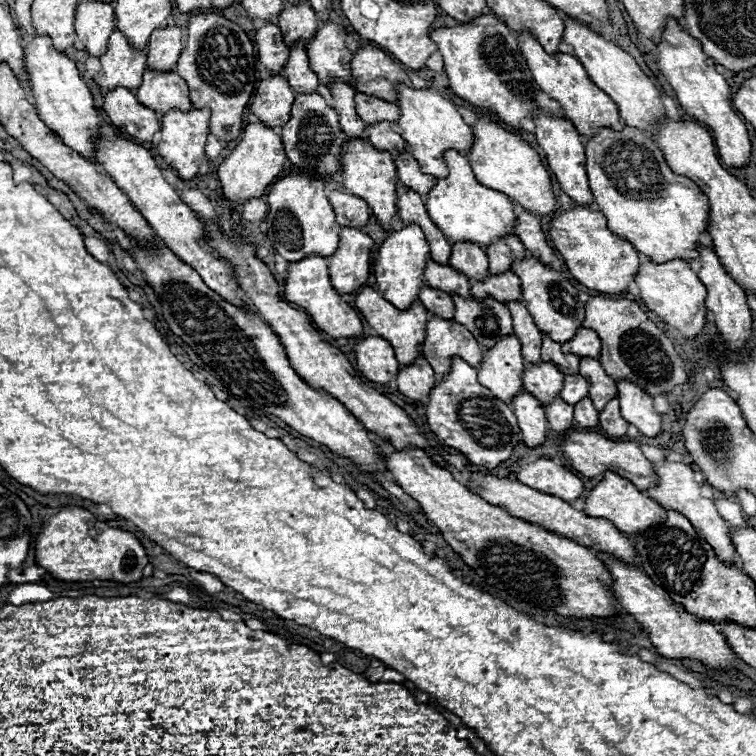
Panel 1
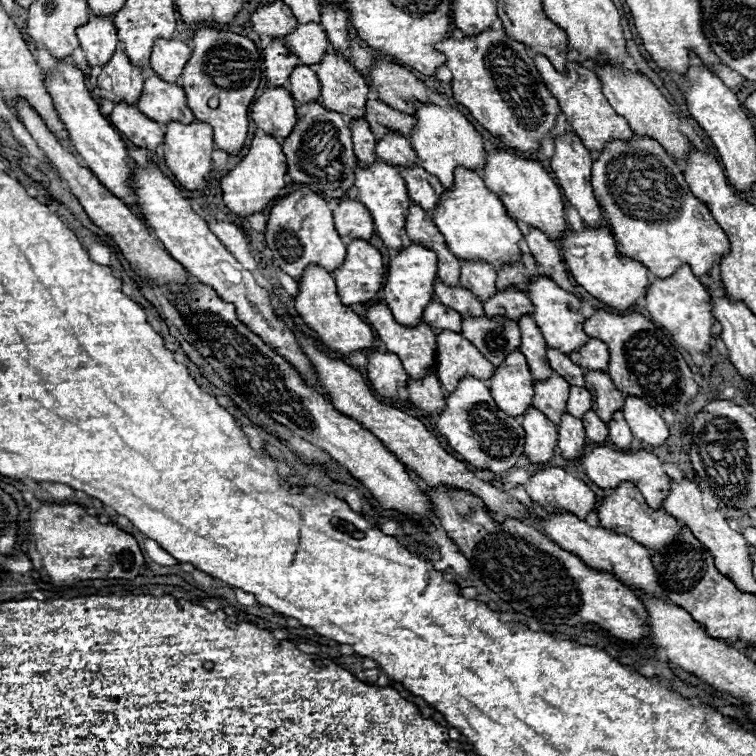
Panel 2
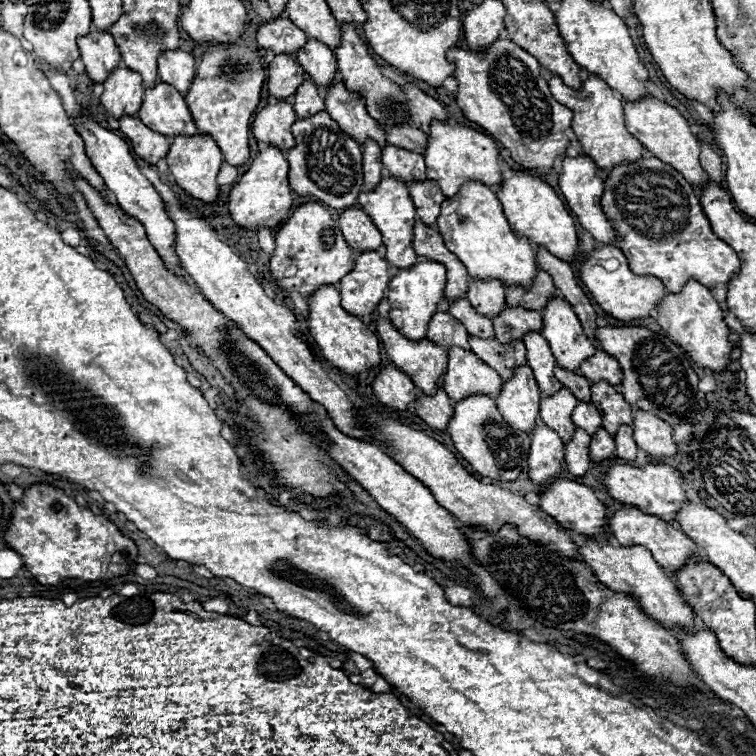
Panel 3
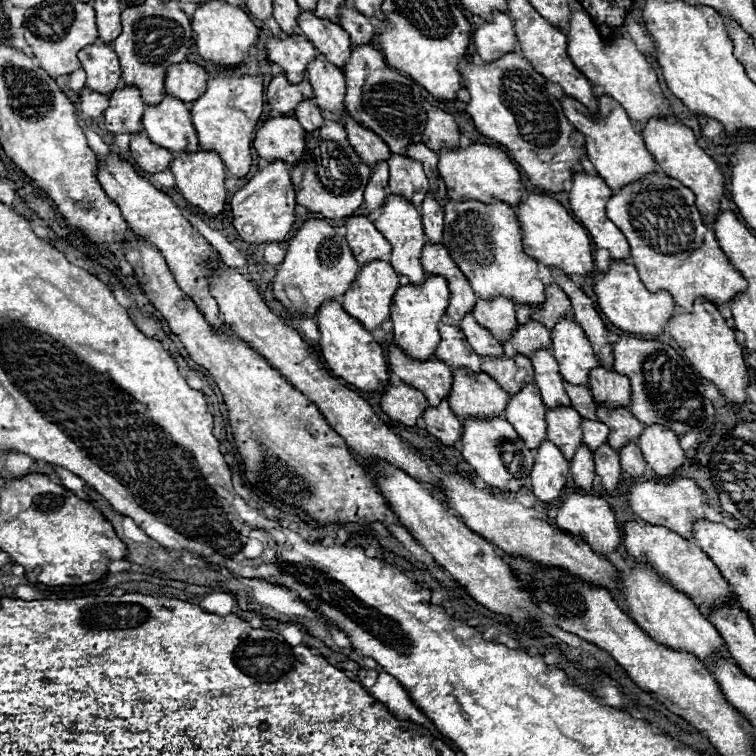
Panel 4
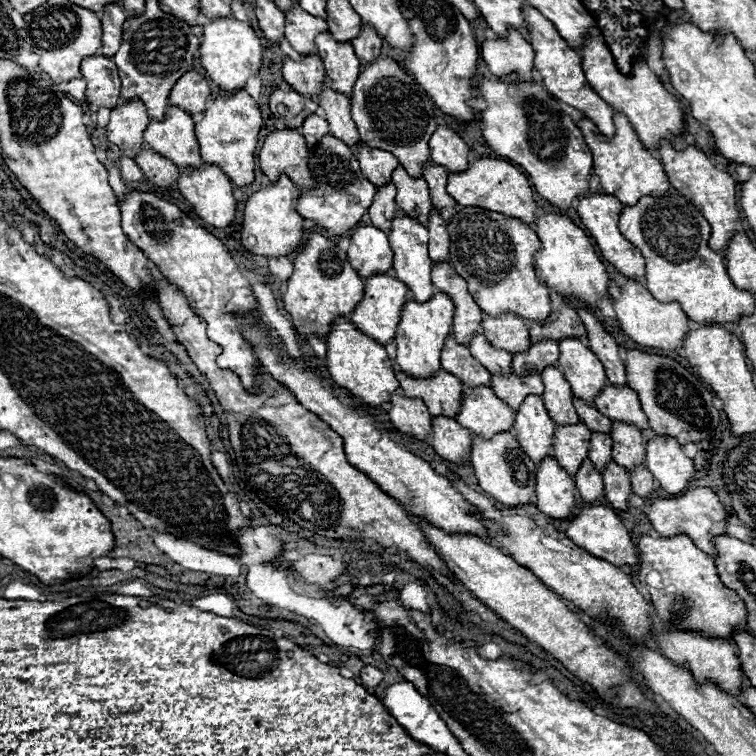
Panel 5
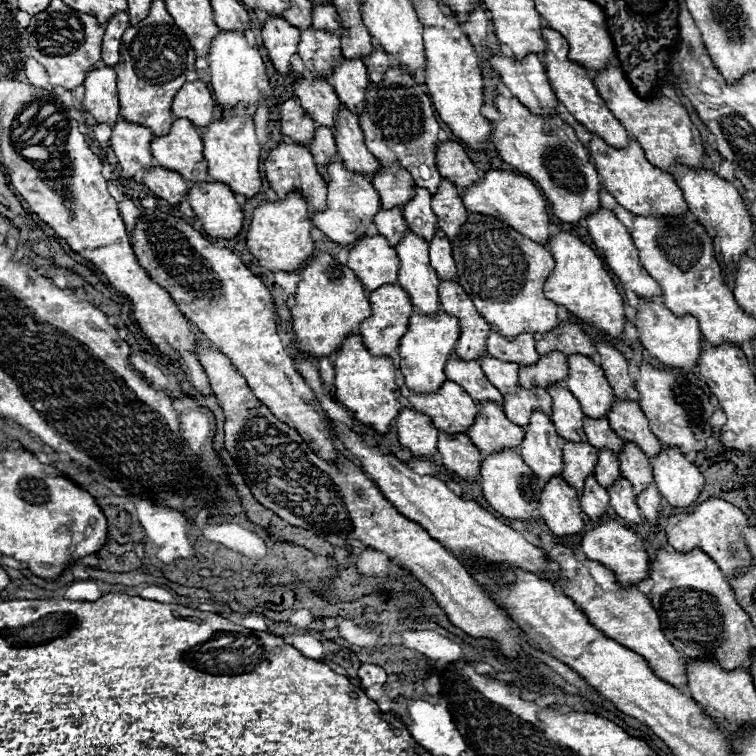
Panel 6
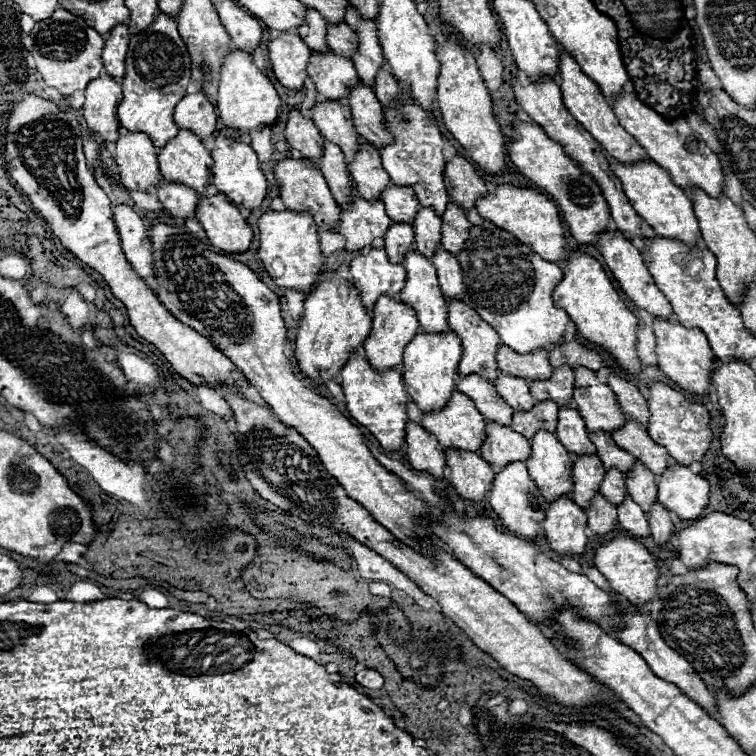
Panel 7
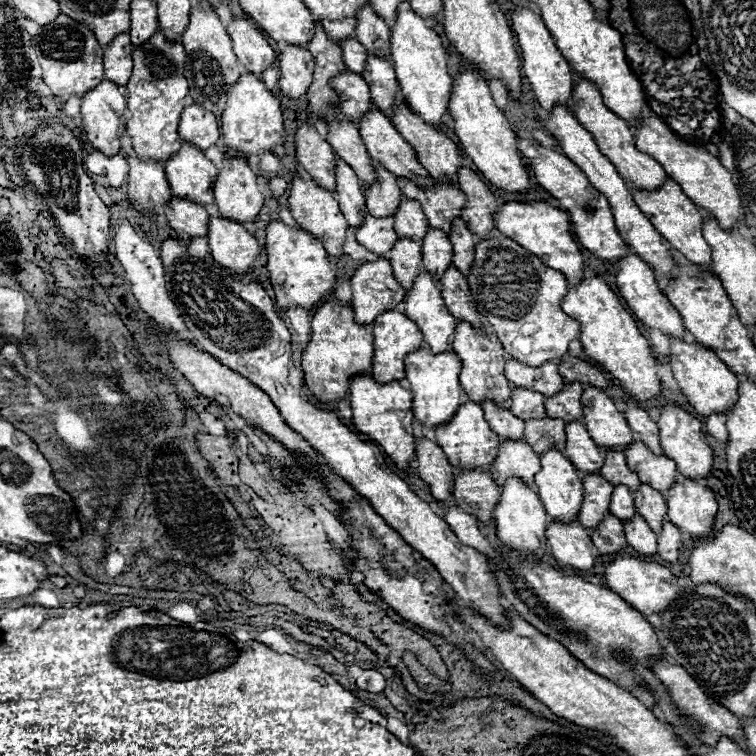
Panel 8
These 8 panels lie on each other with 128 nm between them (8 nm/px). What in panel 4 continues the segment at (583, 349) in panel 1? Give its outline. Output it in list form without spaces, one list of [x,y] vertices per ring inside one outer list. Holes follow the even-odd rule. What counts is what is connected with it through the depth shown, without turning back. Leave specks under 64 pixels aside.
[[[602,366],[594,368],[590,372],[590,384],[594,402],[606,408],[628,408],[632,398],[632,388],[626,376],[618,376],[612,370],[606,370]]]

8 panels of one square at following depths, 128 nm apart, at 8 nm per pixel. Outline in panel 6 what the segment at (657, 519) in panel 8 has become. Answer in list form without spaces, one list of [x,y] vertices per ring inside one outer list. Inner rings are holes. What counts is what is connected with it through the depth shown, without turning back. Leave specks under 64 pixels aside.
[[[626,442],[624,450],[622,450],[622,454],[618,454],[618,458],[620,458],[622,476],[632,484],[636,496],[638,496],[638,492],[642,492],[642,488],[648,488],[654,482],[650,460],[636,444]]]

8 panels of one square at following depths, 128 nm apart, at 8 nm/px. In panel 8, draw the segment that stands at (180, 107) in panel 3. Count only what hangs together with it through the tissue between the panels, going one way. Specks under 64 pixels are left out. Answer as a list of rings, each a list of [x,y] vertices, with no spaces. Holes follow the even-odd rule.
[[[182,144],[180,152],[172,156],[166,164],[166,176],[172,188],[172,194],[196,204],[214,202],[214,180],[218,176],[216,166],[206,160],[204,152],[190,144]]]

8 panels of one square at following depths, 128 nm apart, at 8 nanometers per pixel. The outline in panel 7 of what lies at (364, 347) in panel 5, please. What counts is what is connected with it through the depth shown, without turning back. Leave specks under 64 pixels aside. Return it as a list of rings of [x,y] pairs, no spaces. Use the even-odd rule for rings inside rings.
[[[352,354],[348,364],[342,368],[340,374],[340,386],[346,396],[346,408],[350,416],[366,426],[374,438],[380,442],[380,446],[388,452],[402,450],[406,442],[406,402],[408,394],[402,384],[402,374],[398,370],[386,370],[386,372],[376,372],[372,366],[364,360],[360,354]]]

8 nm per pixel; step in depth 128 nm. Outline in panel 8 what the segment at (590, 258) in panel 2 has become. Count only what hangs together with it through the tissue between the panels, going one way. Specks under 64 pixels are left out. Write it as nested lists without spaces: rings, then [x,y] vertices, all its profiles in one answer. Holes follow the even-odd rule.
[[[678,338],[670,340],[670,366],[676,382],[680,384],[682,392],[686,394],[688,402],[694,410],[702,416],[710,414],[726,414],[734,408],[734,400],[738,398],[738,376],[728,370],[728,366],[708,348],[700,344],[690,344]]]

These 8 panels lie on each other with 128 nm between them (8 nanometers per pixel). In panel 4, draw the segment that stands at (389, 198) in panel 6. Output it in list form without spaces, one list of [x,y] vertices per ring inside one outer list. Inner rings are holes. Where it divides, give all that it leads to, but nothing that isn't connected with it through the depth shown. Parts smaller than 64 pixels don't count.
[[[348,114],[344,116],[344,122],[346,122],[348,140],[350,140],[352,148],[358,152],[358,156],[362,156],[362,162],[366,166],[374,168],[374,164],[378,164],[378,162],[388,162],[390,150],[372,130],[356,124],[354,118]]]

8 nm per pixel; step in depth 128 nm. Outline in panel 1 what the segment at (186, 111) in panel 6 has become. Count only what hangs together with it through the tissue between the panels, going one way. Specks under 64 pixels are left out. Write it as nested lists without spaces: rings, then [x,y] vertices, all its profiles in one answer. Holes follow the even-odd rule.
[[[166,26],[152,32],[148,42],[148,68],[156,72],[174,70],[186,42],[178,26]]]

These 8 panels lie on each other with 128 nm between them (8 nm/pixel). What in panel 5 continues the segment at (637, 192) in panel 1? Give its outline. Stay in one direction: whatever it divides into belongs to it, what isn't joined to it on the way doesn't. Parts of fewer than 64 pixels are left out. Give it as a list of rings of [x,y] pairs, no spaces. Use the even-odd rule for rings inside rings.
[[[670,190],[664,198],[642,196],[636,206],[624,206],[620,214],[620,232],[630,240],[636,248],[640,248],[646,260],[646,288],[662,302],[678,302],[688,318],[696,324],[736,324],[738,318],[750,316],[754,312],[754,298],[750,292],[736,290],[726,266],[724,258],[708,246],[710,240],[710,224],[702,218],[702,214],[676,190]]]

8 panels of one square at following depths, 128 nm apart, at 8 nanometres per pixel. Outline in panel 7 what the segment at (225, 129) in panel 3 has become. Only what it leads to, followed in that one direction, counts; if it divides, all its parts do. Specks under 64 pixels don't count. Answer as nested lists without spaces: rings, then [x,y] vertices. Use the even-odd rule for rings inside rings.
[[[218,136],[214,142],[214,150],[212,150],[212,158],[214,158],[214,168],[212,168],[212,176],[214,176],[214,186],[220,194],[224,194],[228,198],[228,202],[232,202],[234,206],[244,206],[248,210],[254,210],[262,204],[262,200],[266,198],[266,178],[258,166],[258,158],[256,152],[252,150],[250,144],[242,142],[242,140],[230,140],[224,136]]]

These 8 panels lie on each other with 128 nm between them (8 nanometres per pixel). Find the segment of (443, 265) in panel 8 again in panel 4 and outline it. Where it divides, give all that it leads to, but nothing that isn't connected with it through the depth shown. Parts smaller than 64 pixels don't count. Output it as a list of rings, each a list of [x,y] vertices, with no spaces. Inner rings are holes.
[[[392,154],[388,166],[390,166],[390,182],[388,182],[390,192],[402,192],[402,196],[406,196],[406,200],[414,202],[414,206],[418,208],[428,192],[428,178],[422,170],[422,164],[400,154]]]

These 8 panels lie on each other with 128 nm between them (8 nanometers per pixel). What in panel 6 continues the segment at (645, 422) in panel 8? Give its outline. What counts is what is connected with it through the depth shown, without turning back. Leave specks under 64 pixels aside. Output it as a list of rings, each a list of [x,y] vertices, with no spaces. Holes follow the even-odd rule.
[[[596,342],[596,350],[600,356],[600,366],[602,366],[610,386],[614,388],[614,396],[640,402],[638,390],[628,374],[628,364],[626,364],[624,356],[618,350],[614,350],[614,346],[610,342]]]

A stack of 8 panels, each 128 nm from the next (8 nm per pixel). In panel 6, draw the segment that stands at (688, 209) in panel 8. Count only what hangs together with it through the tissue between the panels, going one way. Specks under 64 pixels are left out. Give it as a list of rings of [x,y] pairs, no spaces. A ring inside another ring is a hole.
[[[592,136],[590,142],[590,158],[596,164],[596,170],[602,178],[602,184],[612,192],[612,196],[618,200],[620,206],[630,210],[636,216],[662,216],[662,218],[682,218],[688,214],[688,204],[684,202],[682,190],[676,184],[676,180],[650,164],[644,156],[644,150],[640,144],[630,138],[630,146],[624,150],[608,146],[602,138]]]

